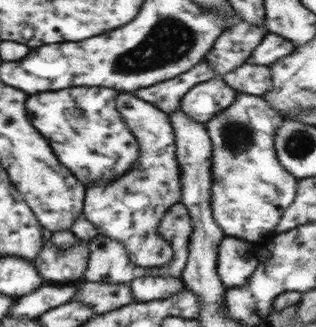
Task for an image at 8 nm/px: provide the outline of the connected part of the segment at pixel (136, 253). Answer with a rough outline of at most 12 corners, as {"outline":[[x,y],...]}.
{"outline":[[131,93],[140,146],[119,178],[87,184],[82,214],[135,265],[166,265],[158,233],[182,197],[169,115]]}

